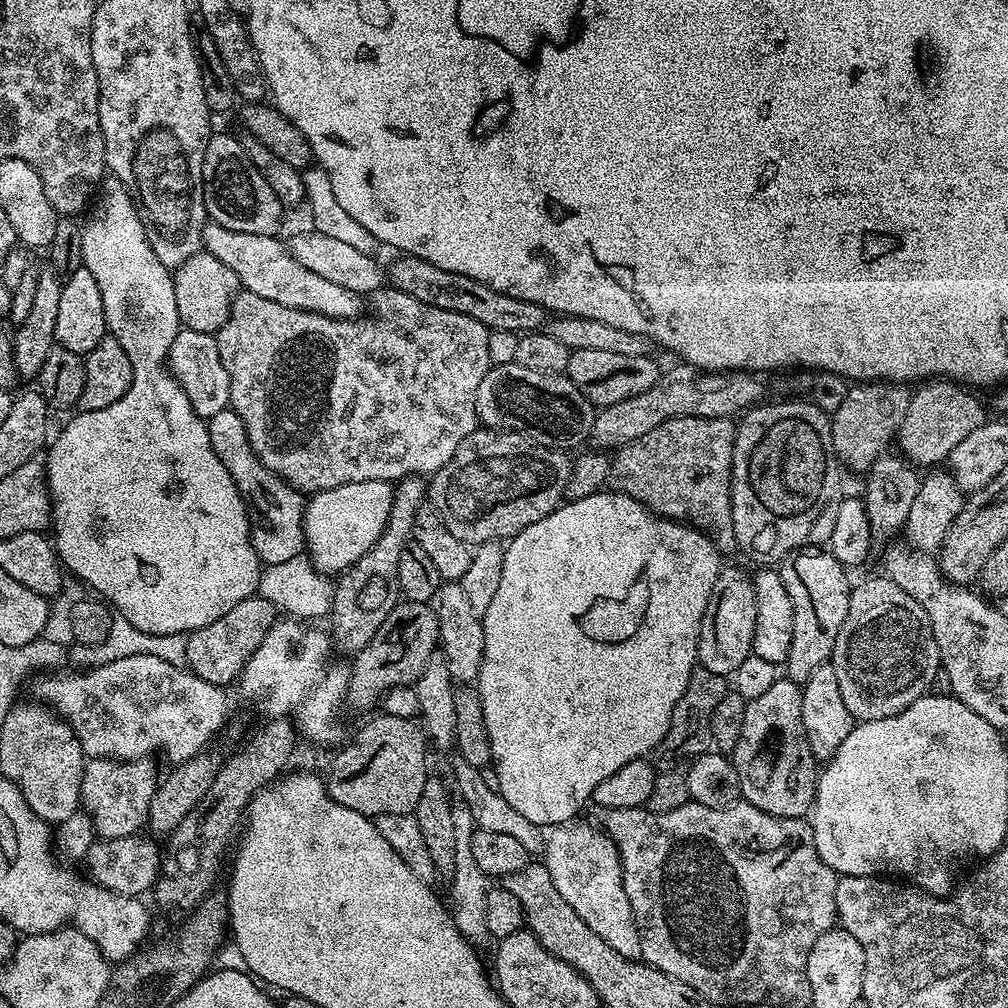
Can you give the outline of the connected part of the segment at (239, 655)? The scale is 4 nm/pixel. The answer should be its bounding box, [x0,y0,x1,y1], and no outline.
[183,594,278,686]

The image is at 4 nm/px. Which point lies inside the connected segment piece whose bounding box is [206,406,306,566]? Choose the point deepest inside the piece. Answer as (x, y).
(275, 510)

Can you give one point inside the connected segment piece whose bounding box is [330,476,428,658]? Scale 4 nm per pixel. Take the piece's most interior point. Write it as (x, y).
(365, 593)

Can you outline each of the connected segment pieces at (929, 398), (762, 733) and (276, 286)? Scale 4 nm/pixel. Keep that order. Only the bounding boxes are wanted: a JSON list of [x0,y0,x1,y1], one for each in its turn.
[[899,378,984,466],[730,678,818,820],[201,222,361,320]]

